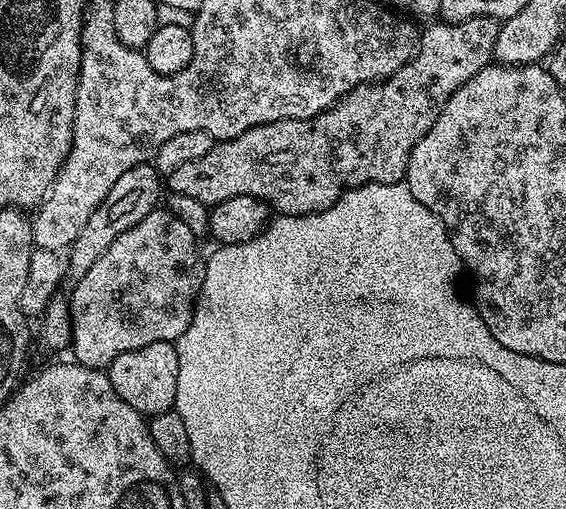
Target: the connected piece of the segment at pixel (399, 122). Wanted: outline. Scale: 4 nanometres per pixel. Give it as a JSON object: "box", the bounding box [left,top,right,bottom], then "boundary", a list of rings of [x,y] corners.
{"box":[167,16,501,216],"boundary":[[[475,16],[469,20],[439,23],[432,24],[425,32],[423,29],[419,33],[416,55],[411,60],[406,61],[392,76],[385,76],[383,80],[378,80],[370,84],[359,84],[357,88],[346,93],[341,100],[337,100],[326,111],[320,112],[316,116],[311,116],[305,120],[279,120],[278,122],[270,122],[262,126],[254,126],[234,138],[213,143],[212,148],[206,150],[206,154],[202,154],[202,158],[194,158],[194,162],[186,162],[184,165],[178,166],[178,170],[167,173],[167,191],[169,188],[174,195],[185,196],[186,199],[193,200],[196,204],[205,204],[205,206],[221,204],[222,202],[226,202],[226,198],[249,196],[255,200],[260,200],[263,204],[267,204],[269,209],[275,210],[279,215],[309,216],[311,212],[321,212],[329,208],[334,202],[338,202],[338,198],[342,198],[349,188],[361,188],[364,184],[401,183],[405,179],[408,170],[408,159],[414,150],[414,146],[428,133],[430,126],[434,126],[434,122],[438,118],[441,110],[446,106],[446,102],[450,102],[450,98],[454,93],[463,84],[470,82],[470,78],[474,78],[474,74],[478,74],[483,68],[487,68],[489,64],[493,63],[501,26],[501,21],[494,19],[492,16]]]}

